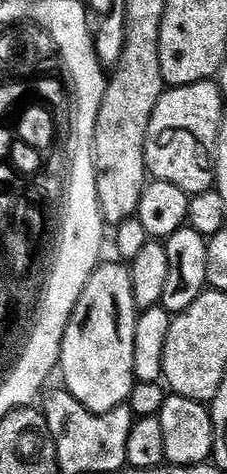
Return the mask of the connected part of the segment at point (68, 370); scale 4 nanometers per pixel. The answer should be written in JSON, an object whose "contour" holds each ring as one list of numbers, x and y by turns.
{"contour":[[104,262,95,268,89,285,83,291,85,307,87,303,83,323,72,321,67,326,63,347,59,351,62,386,93,415,108,415,113,409,124,406,137,382,135,338,141,309,135,303,130,266,114,262]]}

